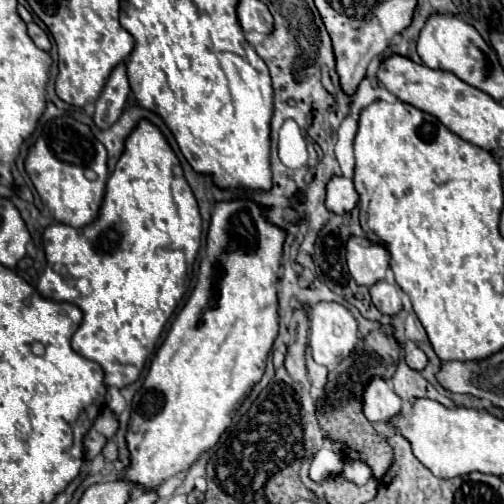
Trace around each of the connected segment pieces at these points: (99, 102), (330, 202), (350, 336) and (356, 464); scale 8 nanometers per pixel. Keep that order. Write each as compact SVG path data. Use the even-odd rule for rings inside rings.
M120 63L112 71L102 95L96 99L94 125L98 129L108 129L118 121L118 117L124 109L124 103L128 99L128 91L130 91L130 87L128 87L128 77L126 77L126 65Z
M332 177L326 185L326 207L332 211L332 213L338 213L338 215L344 215L348 211L352 211L358 203L360 195L358 191L354 189L354 183L352 179L346 179L346 177Z
M316 303L308 309L308 343L316 363L336 367L358 345L354 315L340 303Z
M346 461L340 475L342 475L346 481L352 481L352 483L356 483L356 485L364 485L364 483L372 477L372 471L370 471L370 467L364 465L362 461Z

